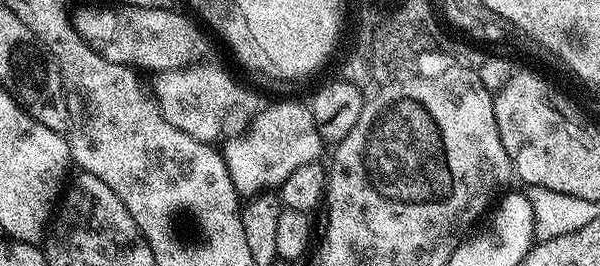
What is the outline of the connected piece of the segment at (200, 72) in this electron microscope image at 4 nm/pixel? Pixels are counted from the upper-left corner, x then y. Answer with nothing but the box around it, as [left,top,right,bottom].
[152,66,264,145]

